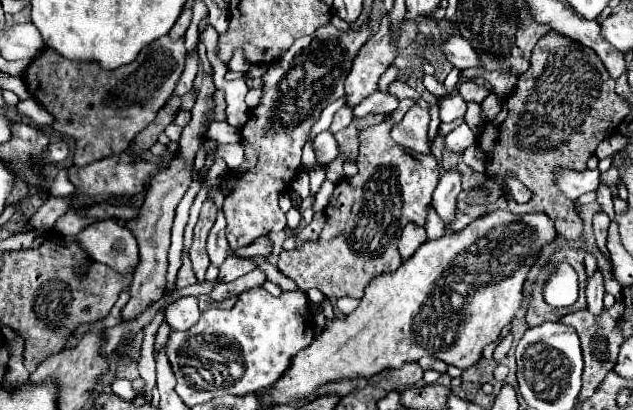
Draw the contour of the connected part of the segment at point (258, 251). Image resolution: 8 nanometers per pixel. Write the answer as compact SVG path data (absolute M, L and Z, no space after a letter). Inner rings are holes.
M262 236L262 238L258 238L254 244L250 244L250 246L246 246L246 248L240 248L236 254L240 254L240 256L270 256L272 254L272 242L270 242L270 238L268 236Z

